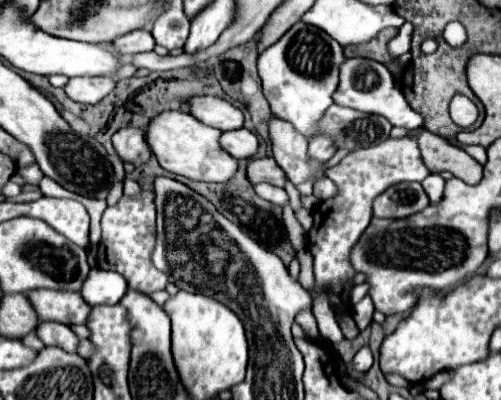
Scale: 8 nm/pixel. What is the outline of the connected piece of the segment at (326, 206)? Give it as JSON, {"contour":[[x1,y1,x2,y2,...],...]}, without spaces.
{"contour":[[388,138,378,146,356,150,348,154,340,164,328,168,328,178,336,182,338,196,320,202,314,210,314,226,308,232,308,250,314,256,314,286,310,290,312,300,318,298,320,292,328,294,330,308,336,314,350,312,352,308,352,288,356,270,350,262,350,250,356,246,364,230,372,220,372,202,386,192,390,186,398,182,422,182,430,172,422,162,418,144,414,138]]}

